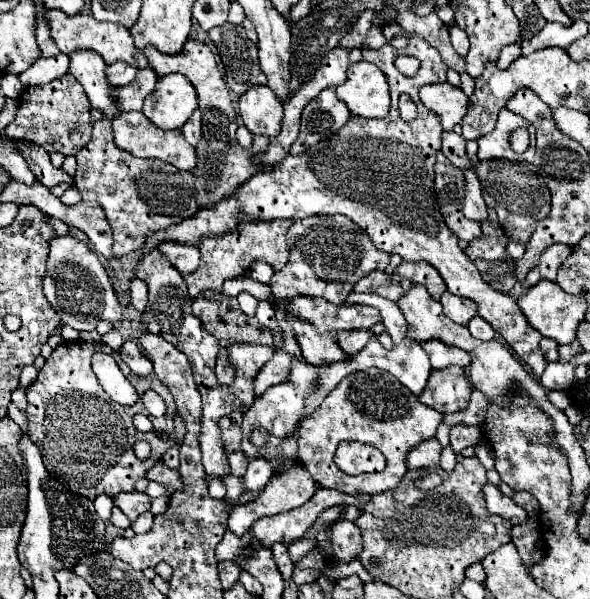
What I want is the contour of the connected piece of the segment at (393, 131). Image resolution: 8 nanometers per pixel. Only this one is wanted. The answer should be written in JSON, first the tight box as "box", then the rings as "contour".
{"box":[143,22,547,378],"contour":[[[385,22],[381,30],[383,30],[383,36],[387,38],[387,44],[377,48],[377,50],[361,46],[361,54],[363,54],[365,62],[373,62],[377,68],[381,68],[381,72],[385,74],[385,78],[389,82],[391,110],[389,110],[387,118],[365,120],[365,118],[359,118],[359,116],[351,116],[347,120],[347,124],[335,136],[331,136],[329,140],[313,144],[313,148],[309,148],[303,154],[297,154],[297,156],[289,154],[271,172],[255,174],[241,188],[237,188],[237,192],[233,196],[221,200],[215,208],[199,210],[197,216],[187,218],[181,224],[175,224],[175,226],[167,228],[167,230],[159,230],[159,232],[151,234],[149,240],[143,246],[143,254],[149,254],[151,250],[155,250],[159,246],[159,242],[163,242],[163,240],[177,240],[177,242],[185,242],[185,244],[197,246],[201,238],[221,236],[221,234],[233,230],[237,226],[237,222],[239,222],[237,220],[239,216],[249,218],[249,220],[277,220],[277,218],[293,218],[293,220],[297,220],[297,218],[307,218],[307,216],[313,216],[313,214],[343,214],[343,216],[351,218],[359,228],[363,228],[369,234],[371,242],[379,250],[383,250],[387,254],[401,254],[401,258],[407,260],[407,262],[427,262],[433,268],[437,268],[437,272],[445,280],[449,292],[455,294],[455,296],[465,296],[465,298],[477,302],[479,304],[479,316],[483,320],[487,320],[493,326],[493,330],[499,332],[505,338],[505,342],[515,350],[515,354],[533,370],[535,378],[539,378],[543,374],[543,368],[547,366],[547,360],[541,356],[541,350],[539,350],[541,334],[537,334],[535,328],[529,328],[525,316],[521,314],[519,306],[515,304],[515,300],[511,296],[507,296],[503,292],[497,292],[487,282],[483,282],[475,262],[469,260],[463,254],[463,250],[457,244],[457,236],[453,236],[453,232],[447,228],[447,224],[445,224],[445,220],[443,220],[443,216],[439,212],[439,204],[437,204],[435,192],[433,192],[435,190],[433,166],[435,166],[435,154],[441,148],[443,128],[441,128],[437,116],[433,116],[433,112],[429,112],[427,108],[419,108],[417,116],[411,122],[405,122],[401,118],[401,114],[399,114],[399,108],[397,108],[399,94],[411,96],[411,100],[417,104],[419,102],[417,92],[419,92],[421,86],[433,84],[433,82],[445,82],[447,66],[441,60],[441,54],[435,48],[431,48],[431,44],[427,40],[423,40],[421,36],[409,36],[407,56],[415,56],[421,62],[421,66],[419,66],[419,72],[415,76],[411,76],[411,78],[401,74],[395,68],[395,58],[399,56],[399,50],[391,48],[389,40],[395,34],[403,32],[403,28],[397,22]]]}

